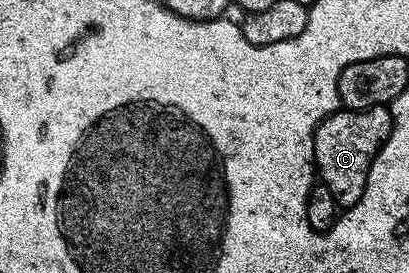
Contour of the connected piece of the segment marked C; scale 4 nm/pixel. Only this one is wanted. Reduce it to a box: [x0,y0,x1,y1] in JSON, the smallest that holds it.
[315,107,391,205]

